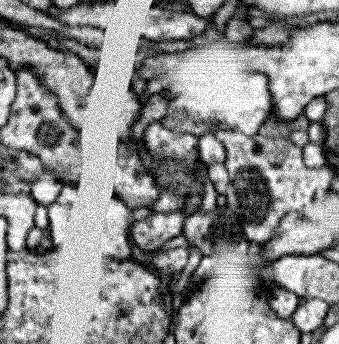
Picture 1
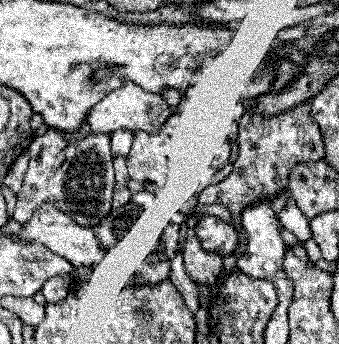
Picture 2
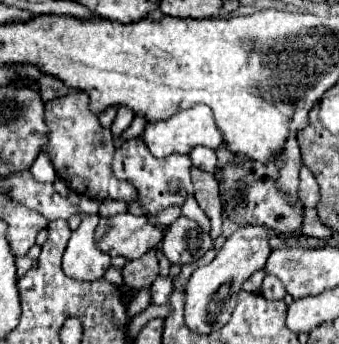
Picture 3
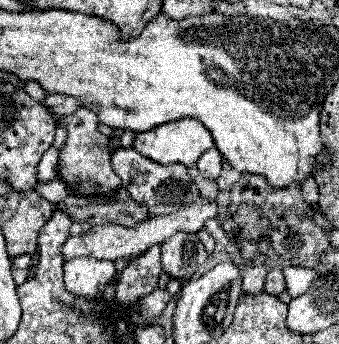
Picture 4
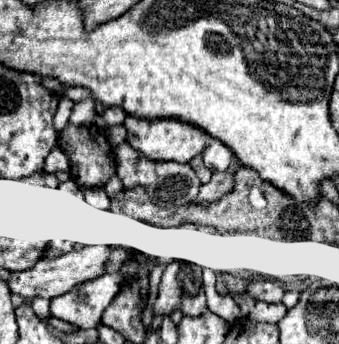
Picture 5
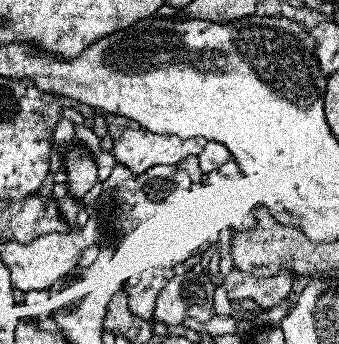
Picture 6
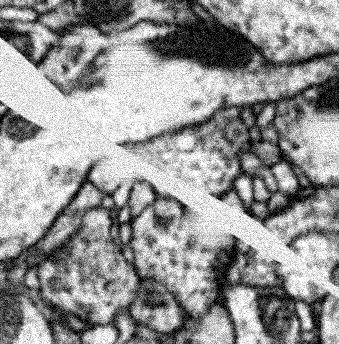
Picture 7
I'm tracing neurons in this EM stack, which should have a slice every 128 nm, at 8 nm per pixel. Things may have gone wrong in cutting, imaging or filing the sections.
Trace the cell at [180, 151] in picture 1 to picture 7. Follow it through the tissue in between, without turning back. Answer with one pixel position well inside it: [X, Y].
[191, 258]

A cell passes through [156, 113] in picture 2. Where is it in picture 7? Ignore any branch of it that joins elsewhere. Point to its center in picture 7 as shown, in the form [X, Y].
[202, 158]

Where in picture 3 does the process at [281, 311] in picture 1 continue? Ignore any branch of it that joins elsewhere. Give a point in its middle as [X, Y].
[272, 289]

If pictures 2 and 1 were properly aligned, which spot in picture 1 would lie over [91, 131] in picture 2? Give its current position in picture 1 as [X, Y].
[245, 141]

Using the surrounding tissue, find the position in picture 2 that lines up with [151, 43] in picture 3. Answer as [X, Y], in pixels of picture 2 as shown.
[174, 37]

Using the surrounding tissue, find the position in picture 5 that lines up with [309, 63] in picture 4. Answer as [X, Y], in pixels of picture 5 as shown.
[311, 51]

